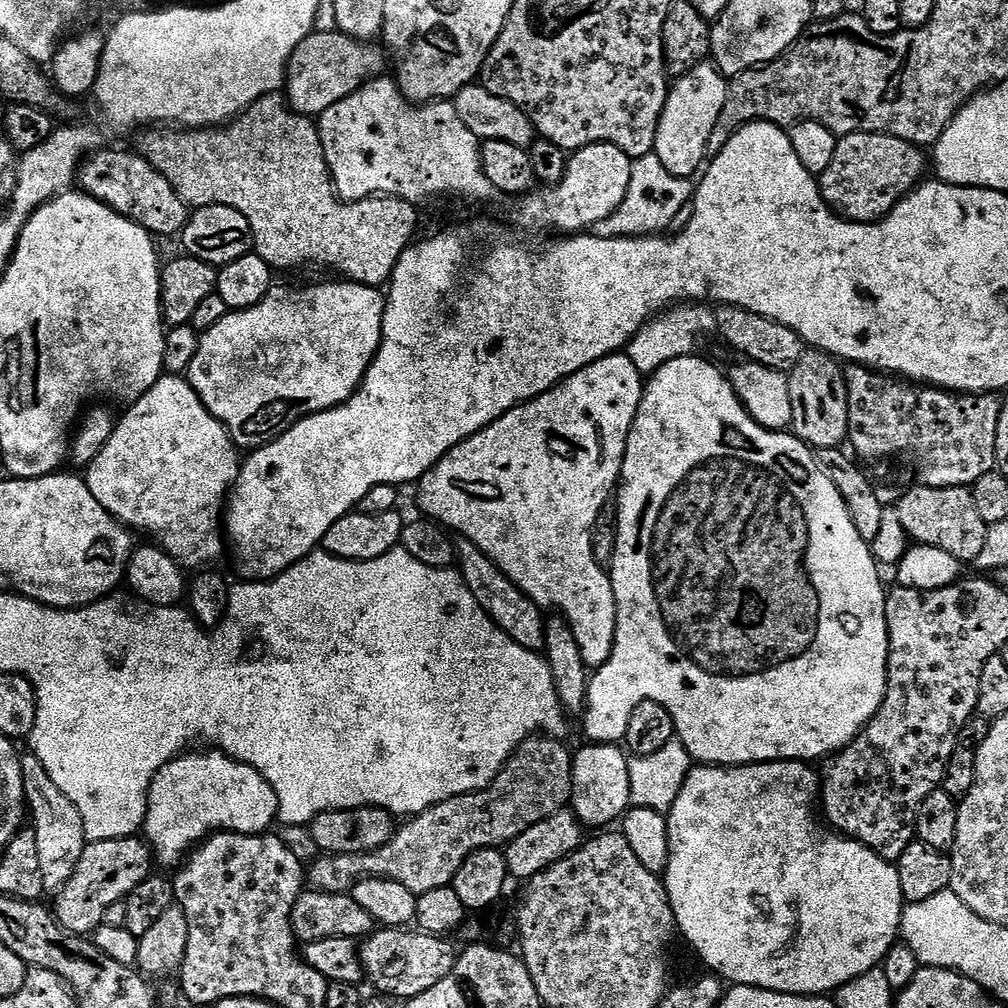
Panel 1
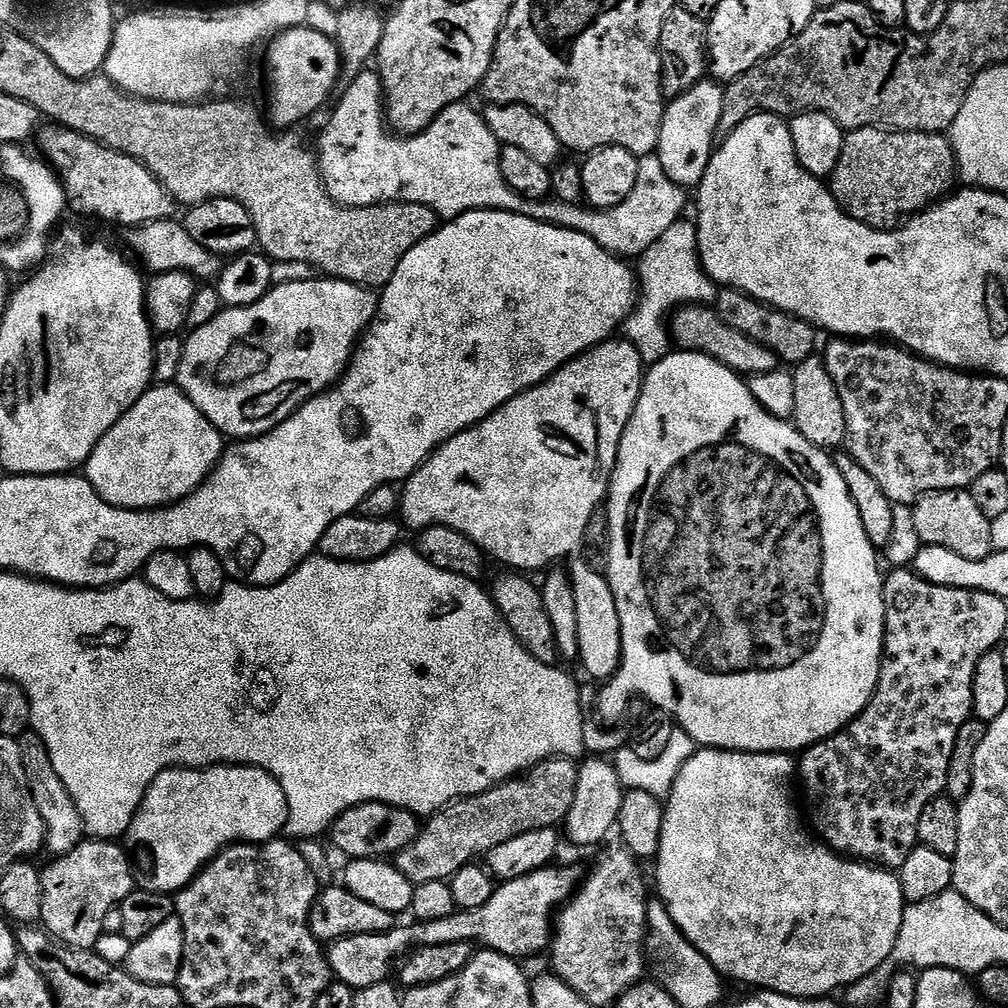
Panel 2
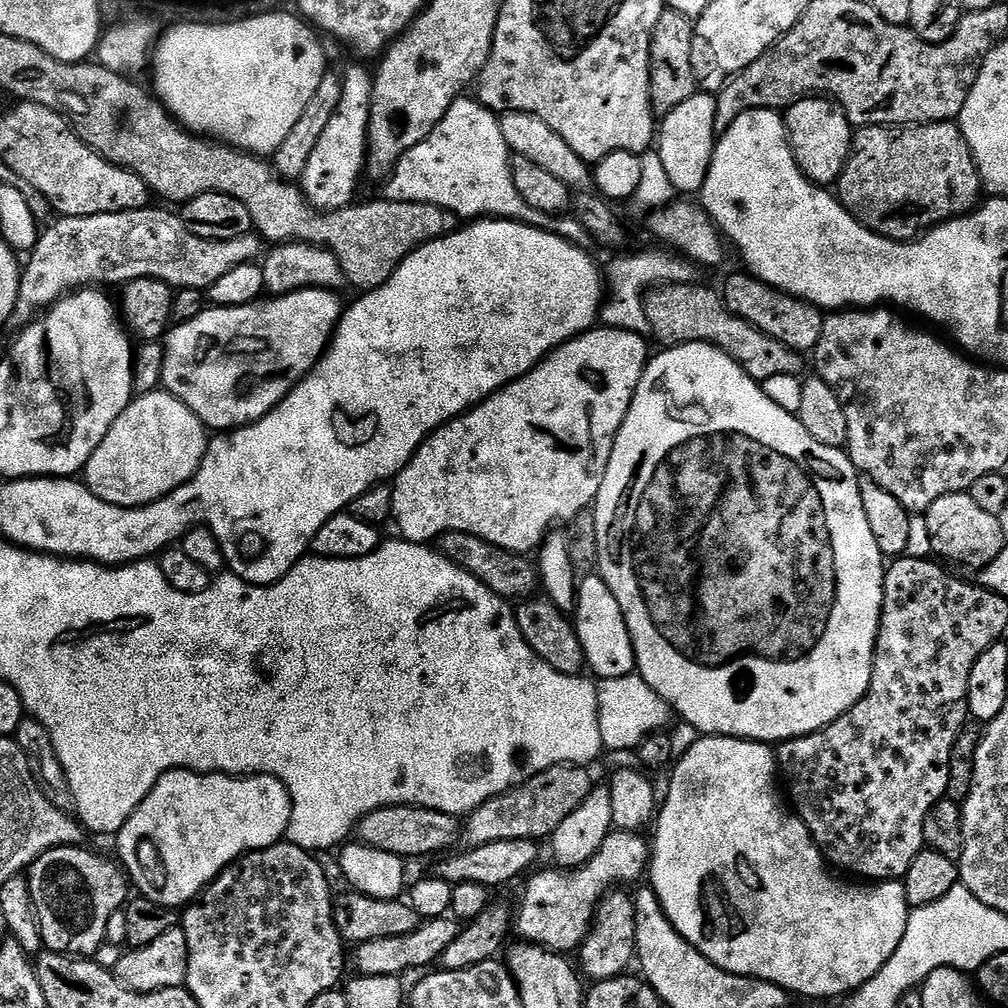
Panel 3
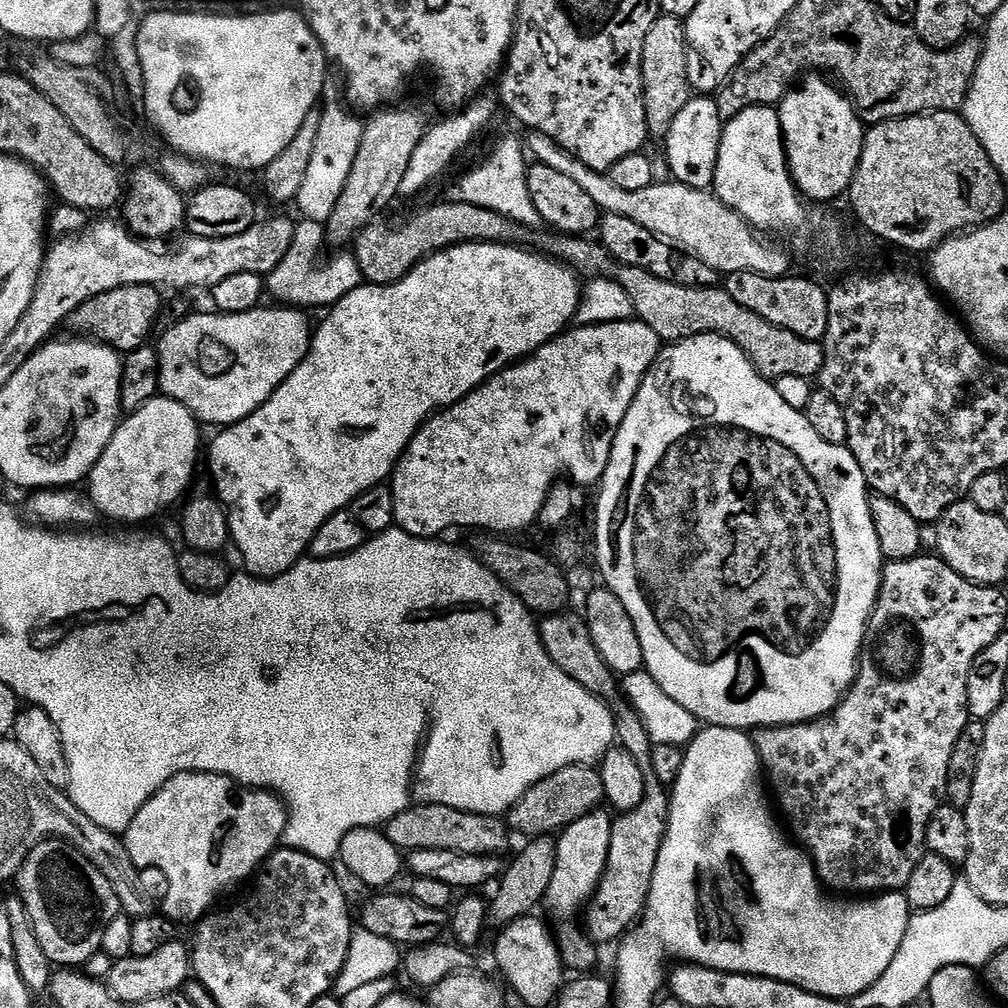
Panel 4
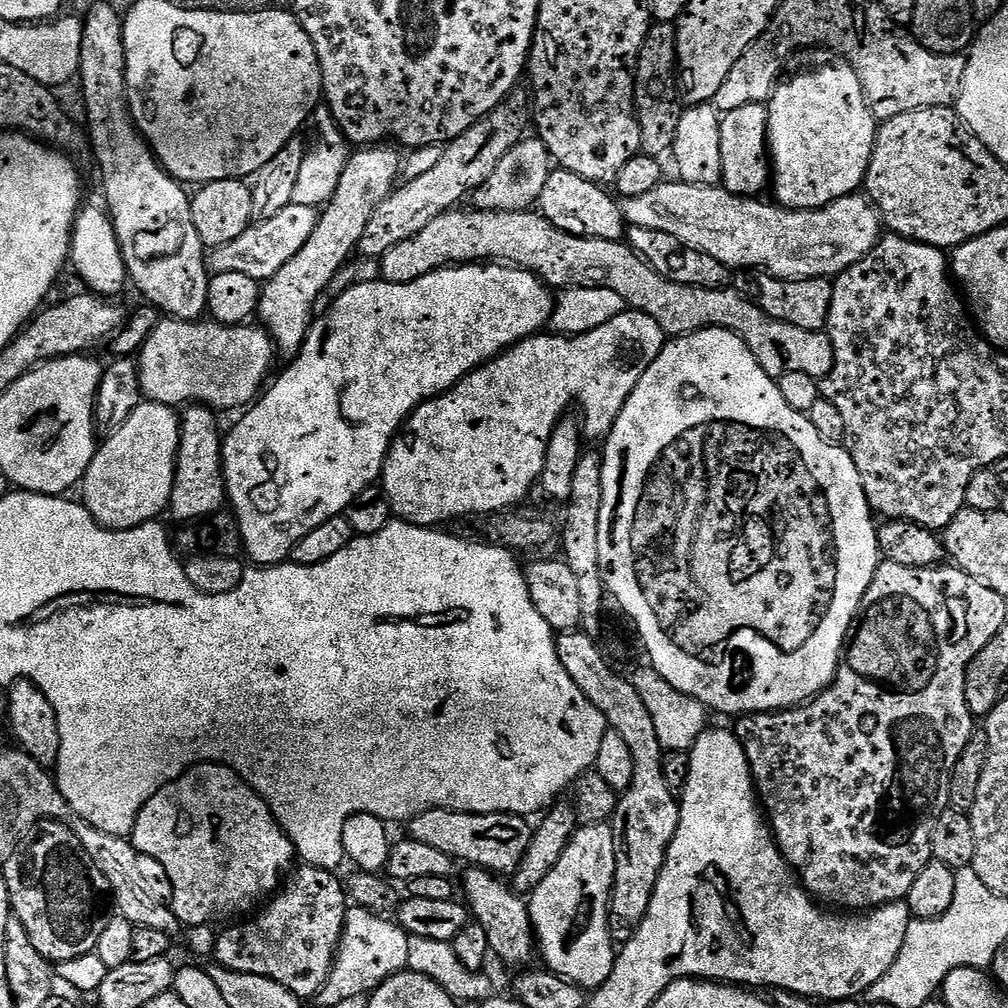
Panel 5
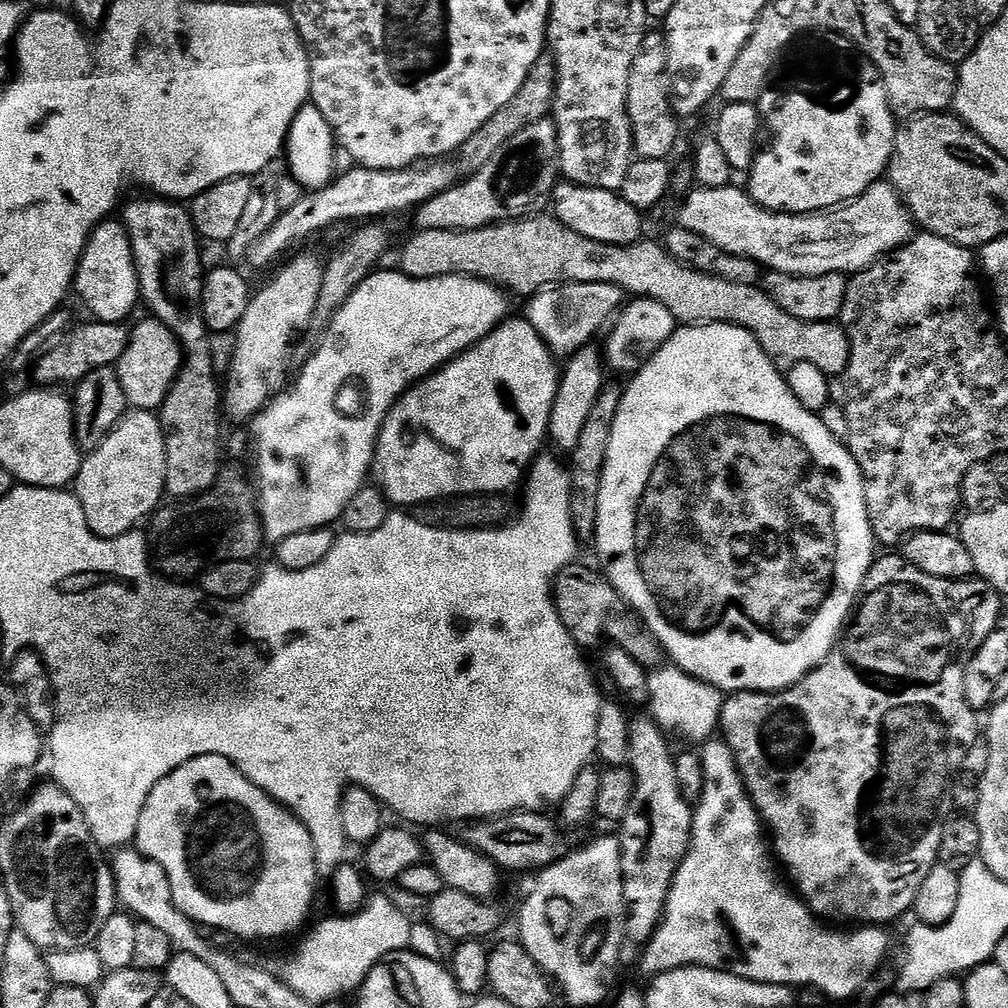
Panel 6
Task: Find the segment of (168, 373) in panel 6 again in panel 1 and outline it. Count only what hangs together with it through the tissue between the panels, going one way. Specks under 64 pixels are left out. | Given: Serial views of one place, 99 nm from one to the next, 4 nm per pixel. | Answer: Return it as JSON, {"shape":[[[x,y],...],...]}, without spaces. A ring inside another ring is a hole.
{"shape":[[[312,284],[309,288],[274,286],[252,308],[229,311],[200,337],[198,354],[186,379],[200,401],[232,436],[237,449],[255,450],[274,442],[299,420],[345,404],[370,370],[382,338],[385,293],[371,284]]]}

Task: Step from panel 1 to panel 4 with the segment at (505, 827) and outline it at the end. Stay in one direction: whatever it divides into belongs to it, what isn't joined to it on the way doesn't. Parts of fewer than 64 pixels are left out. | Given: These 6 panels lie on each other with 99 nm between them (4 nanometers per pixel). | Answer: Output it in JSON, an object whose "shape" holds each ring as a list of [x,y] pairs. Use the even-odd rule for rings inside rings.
{"shape":[[[590,764],[566,766],[550,778],[542,778],[507,813],[506,823],[513,833],[521,832],[524,838],[547,836],[569,828],[578,818],[597,811],[605,803],[604,787],[599,767]]]}

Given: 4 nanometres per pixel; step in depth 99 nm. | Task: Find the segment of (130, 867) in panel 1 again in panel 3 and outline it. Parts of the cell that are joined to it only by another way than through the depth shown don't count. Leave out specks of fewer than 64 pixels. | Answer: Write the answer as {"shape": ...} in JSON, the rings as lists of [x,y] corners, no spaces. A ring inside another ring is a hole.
{"shape":[[[65,846],[63,848],[52,848],[49,852],[44,852],[32,863],[32,867],[27,869],[28,885],[30,886],[30,894],[34,902],[34,910],[36,917],[40,923],[40,937],[44,939],[44,948],[49,952],[63,952],[66,956],[74,956],[77,958],[92,958],[99,947],[105,944],[104,935],[106,934],[106,922],[110,922],[110,914],[121,911],[127,905],[130,899],[128,893],[128,884],[130,888],[130,880],[122,871],[119,863],[111,864],[108,860],[103,860],[96,852],[87,852],[84,846]]]}

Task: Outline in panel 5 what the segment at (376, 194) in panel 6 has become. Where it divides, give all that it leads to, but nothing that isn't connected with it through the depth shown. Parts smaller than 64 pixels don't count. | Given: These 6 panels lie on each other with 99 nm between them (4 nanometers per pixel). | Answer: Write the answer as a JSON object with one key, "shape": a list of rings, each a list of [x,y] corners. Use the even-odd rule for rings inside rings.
{"shape":[[[293,203],[278,210],[274,218],[255,221],[239,238],[234,238],[234,242],[211,249],[211,271],[215,274],[246,274],[246,278],[261,282],[270,279],[290,262],[290,258],[294,258],[294,254],[298,254],[298,250],[302,250],[302,246],[306,246],[310,234],[314,234],[317,215],[317,209]]]}

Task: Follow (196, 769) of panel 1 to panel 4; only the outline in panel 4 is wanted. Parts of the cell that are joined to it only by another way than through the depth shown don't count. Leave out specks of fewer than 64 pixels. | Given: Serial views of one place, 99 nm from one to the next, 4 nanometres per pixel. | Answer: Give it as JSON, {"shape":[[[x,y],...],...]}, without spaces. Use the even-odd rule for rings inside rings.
{"shape":[[[180,772],[140,807],[134,822],[130,822],[123,832],[122,839],[130,858],[140,869],[152,870],[156,867],[155,871],[162,880],[164,875],[168,892],[166,888],[162,896],[163,915],[177,922],[199,922],[213,911],[217,903],[215,900],[227,888],[240,883],[243,885],[256,875],[260,865],[281,843],[287,821],[284,801],[267,790],[245,788],[229,776],[219,776],[213,772]]]}

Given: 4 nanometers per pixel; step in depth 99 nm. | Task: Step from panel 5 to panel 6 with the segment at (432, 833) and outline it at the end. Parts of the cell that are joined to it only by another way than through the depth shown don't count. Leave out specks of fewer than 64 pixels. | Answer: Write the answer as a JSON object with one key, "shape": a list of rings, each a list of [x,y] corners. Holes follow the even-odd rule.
{"shape":[[[510,812],[491,820],[472,822],[467,825],[466,843],[475,852],[495,862],[501,870],[508,872],[532,872],[543,870],[563,860],[573,851],[574,843],[567,831],[556,832],[557,821],[544,812]]]}

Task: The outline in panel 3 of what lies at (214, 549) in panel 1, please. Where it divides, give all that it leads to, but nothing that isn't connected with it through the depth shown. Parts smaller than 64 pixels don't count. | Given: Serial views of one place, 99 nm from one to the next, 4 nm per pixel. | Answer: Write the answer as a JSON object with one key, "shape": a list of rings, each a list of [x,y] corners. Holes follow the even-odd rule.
{"shape":[[[157,390],[136,396],[89,458],[82,473],[83,483],[106,502],[123,508],[141,508],[192,479],[209,439],[206,425],[171,392]]]}

